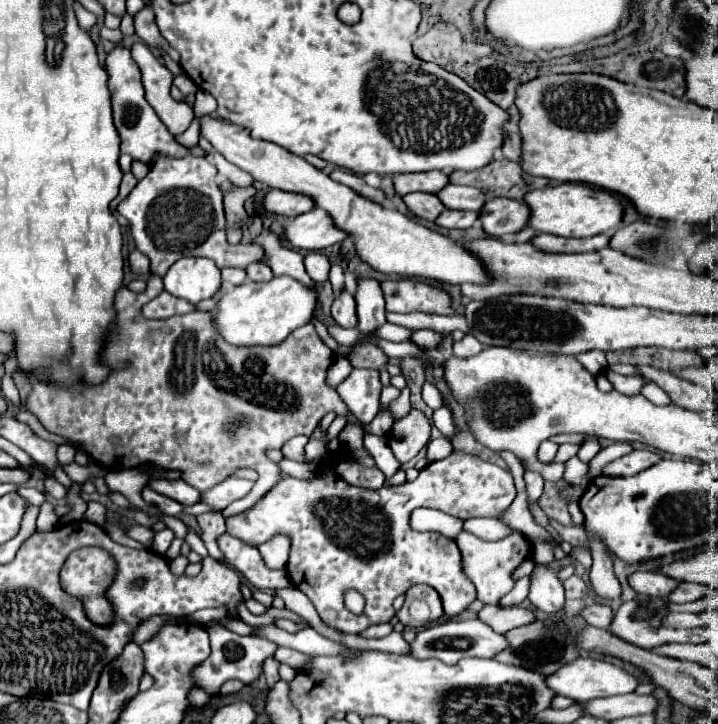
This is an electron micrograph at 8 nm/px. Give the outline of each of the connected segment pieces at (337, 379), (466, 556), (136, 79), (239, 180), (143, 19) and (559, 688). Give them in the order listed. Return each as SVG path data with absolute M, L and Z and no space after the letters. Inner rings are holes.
M336 358L334 364L332 364L330 370L328 370L328 384L330 384L332 388L336 388L342 380L348 378L350 372L352 372L350 362L346 362L346 358Z
M460 532L456 536L456 544L462 552L462 560L464 560L464 572L466 576L474 582L476 586L476 592L478 592L478 600L482 600L484 604L498 604L498 600L508 594L514 586L514 580L512 580L512 572L514 568L532 556L532 546L530 542L522 536L522 534L512 534L500 542L484 542L468 532Z
M114 46L106 56L106 72L108 72L108 90L112 96L112 116L114 126L120 134L122 146L120 150L124 154L130 154L134 160L142 160L146 164L152 164L154 152L160 152L162 156L184 156L188 154L186 148L176 144L174 136L166 130L166 126L160 122L160 118L154 114L152 106L144 98L144 86L140 82L140 70L136 62L130 56L130 50L124 46Z
M218 152L212 154L210 162L218 168L220 180L228 180L228 182L232 182L236 186L252 186L254 184L254 178L250 174L244 174L238 166L230 164L222 154L218 154Z
M146 6L146 8L142 8L138 14L134 14L134 28L136 28L136 34L142 38L144 44L148 44L150 48L164 48L174 62L180 60L180 54L174 52L174 50L164 42L164 38L160 36L160 32L158 32L158 28L156 28L156 22L154 22L154 12L152 12L150 6Z
M578 658L566 666L562 666L556 674L548 676L548 686L560 694L560 696L568 696L576 702L588 702L594 698L604 698L604 696L616 696L616 694L628 694L634 692L636 686L640 684L640 680L632 674L628 674L624 668L614 666L610 662L604 660L596 660L596 658Z

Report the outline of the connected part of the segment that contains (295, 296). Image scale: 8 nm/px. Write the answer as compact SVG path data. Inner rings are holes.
M276 276L270 282L250 282L228 290L216 306L216 328L230 344L246 346L270 346L286 340L296 328L308 324L314 318L318 304L318 288L302 286L302 282L290 276Z

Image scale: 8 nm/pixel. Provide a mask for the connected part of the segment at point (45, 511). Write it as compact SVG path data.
M44 502L40 506L40 516L38 516L38 522L36 522L36 530L52 530L58 522L58 516L54 512L54 506L50 502Z

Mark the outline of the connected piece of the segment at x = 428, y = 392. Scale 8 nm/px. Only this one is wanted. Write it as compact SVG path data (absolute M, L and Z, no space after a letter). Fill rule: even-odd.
M430 382L424 384L424 388L422 388L422 398L424 398L424 402L426 402L432 410L436 410L436 408L442 406L442 396L440 396L438 388L432 386Z

